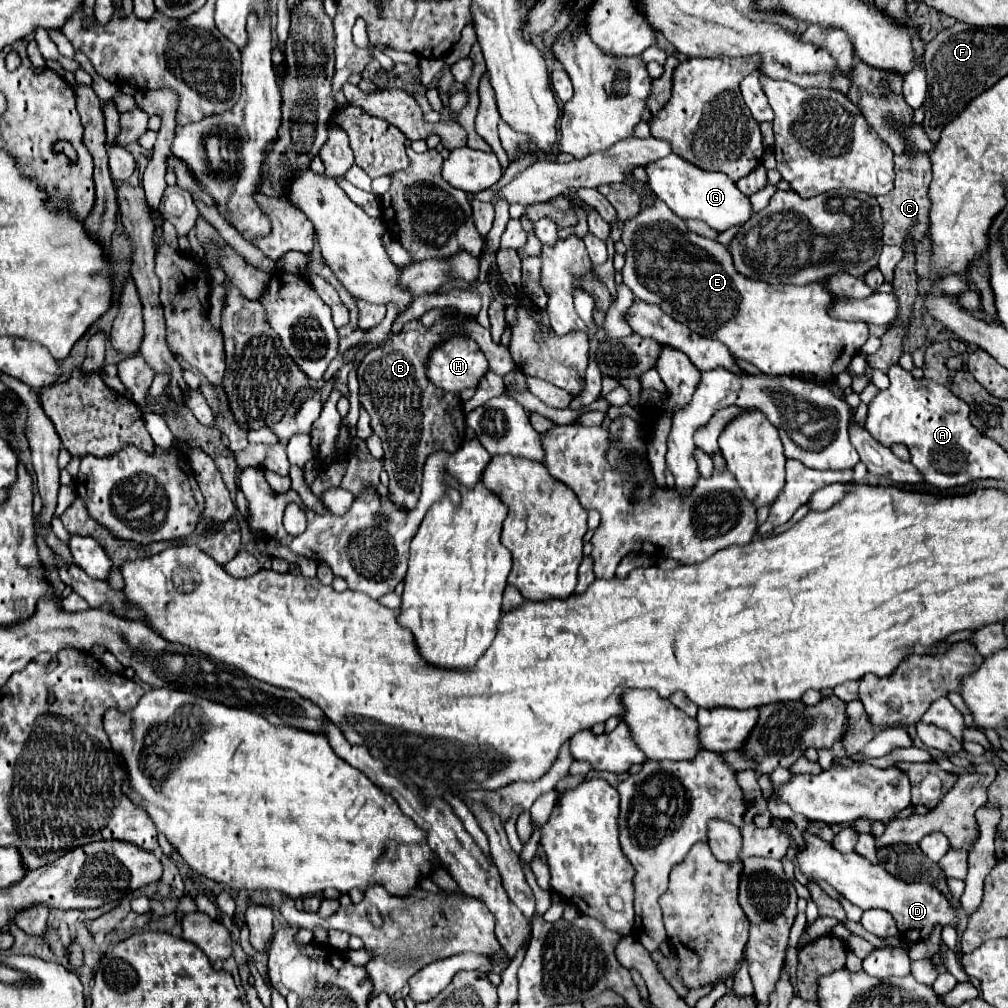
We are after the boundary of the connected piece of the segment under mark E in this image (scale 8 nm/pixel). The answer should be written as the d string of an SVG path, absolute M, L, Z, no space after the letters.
M626 175L626 183L640 197L654 199L652 205L646 205L642 201L642 211L636 217L622 223L622 243L626 247L626 265L622 269L622 275L624 283L634 291L638 299L656 305L660 303L660 307L666 309L666 313L670 313L674 319L680 319L682 323L690 325L690 329L702 333L704 337L714 337L722 341L734 357L752 363L762 373L780 373L794 377L800 375L812 381L830 381L838 373L848 369L850 359L860 351L860 347L870 337L868 325L828 317L826 309L832 301L832 295L824 289L822 283L770 285L738 273L726 247L718 241L688 231L686 221L672 213L668 205L652 193L648 183L634 179L634 175Z

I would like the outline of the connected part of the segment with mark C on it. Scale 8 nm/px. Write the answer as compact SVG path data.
M858 61L858 65L850 71L850 89L846 93L846 97L860 109L868 125L894 151L894 169L896 169L894 189L888 195L878 197L878 203L884 221L882 245L900 245L900 247L918 245L930 227L930 207L932 207L932 199L928 195L932 181L930 153L936 147L928 137L928 133L924 131L922 123L912 121L914 109L906 103L902 95L902 83L904 77L900 73L874 69L864 61Z

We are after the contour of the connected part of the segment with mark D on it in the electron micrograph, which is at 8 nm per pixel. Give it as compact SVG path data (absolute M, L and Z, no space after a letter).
M804 831L804 847L796 849L796 865L810 881L826 881L838 893L842 893L850 903L858 905L860 909L884 909L894 915L900 935L906 941L926 941L932 933L936 923L956 925L956 911L952 909L950 901L932 885L928 883L904 883L890 873L886 873L880 865L872 865L866 857L858 853L840 853L830 841Z

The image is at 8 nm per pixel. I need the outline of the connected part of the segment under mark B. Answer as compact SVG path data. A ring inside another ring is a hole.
M436 321L430 329L402 329L386 345L372 349L358 367L360 403L370 413L372 431L382 439L384 469L390 477L390 497L404 509L414 509L418 503L426 457L432 451L456 451L466 437L466 413L460 395L434 387L424 369L428 351L442 335L446 339L454 333L458 333L458 329L452 329L450 321Z

